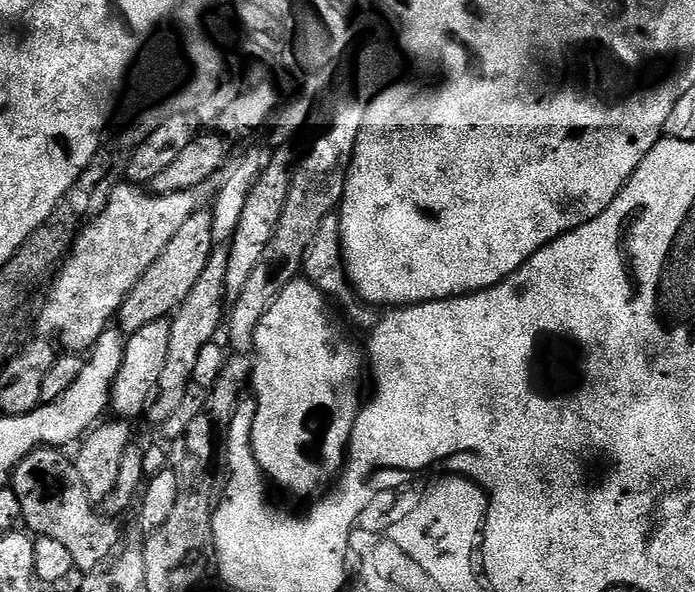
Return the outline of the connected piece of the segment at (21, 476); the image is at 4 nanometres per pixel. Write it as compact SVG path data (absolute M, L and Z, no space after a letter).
M59 447L34 449L16 468L10 488L20 499L22 520L25 525L28 523L27 531L37 537L54 538L70 550L75 567L80 572L92 574L117 555L121 547L120 528L116 525L119 523L101 514L98 508L96 513L92 505L93 493L82 486L82 478L78 478L73 457L67 454Z

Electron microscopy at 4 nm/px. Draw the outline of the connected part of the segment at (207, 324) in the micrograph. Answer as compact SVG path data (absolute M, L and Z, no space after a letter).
M224 250L213 251L206 262L206 270L202 270L202 278L194 282L194 290L186 294L186 302L182 302L171 317L170 350L166 356L166 370L162 370L160 390L156 401L152 403L150 417L156 426L161 426L178 410L186 395L188 385L193 383L194 366L198 366L198 358L202 354L202 346L213 343L217 339L216 331L221 331L226 320L226 270L228 253Z

